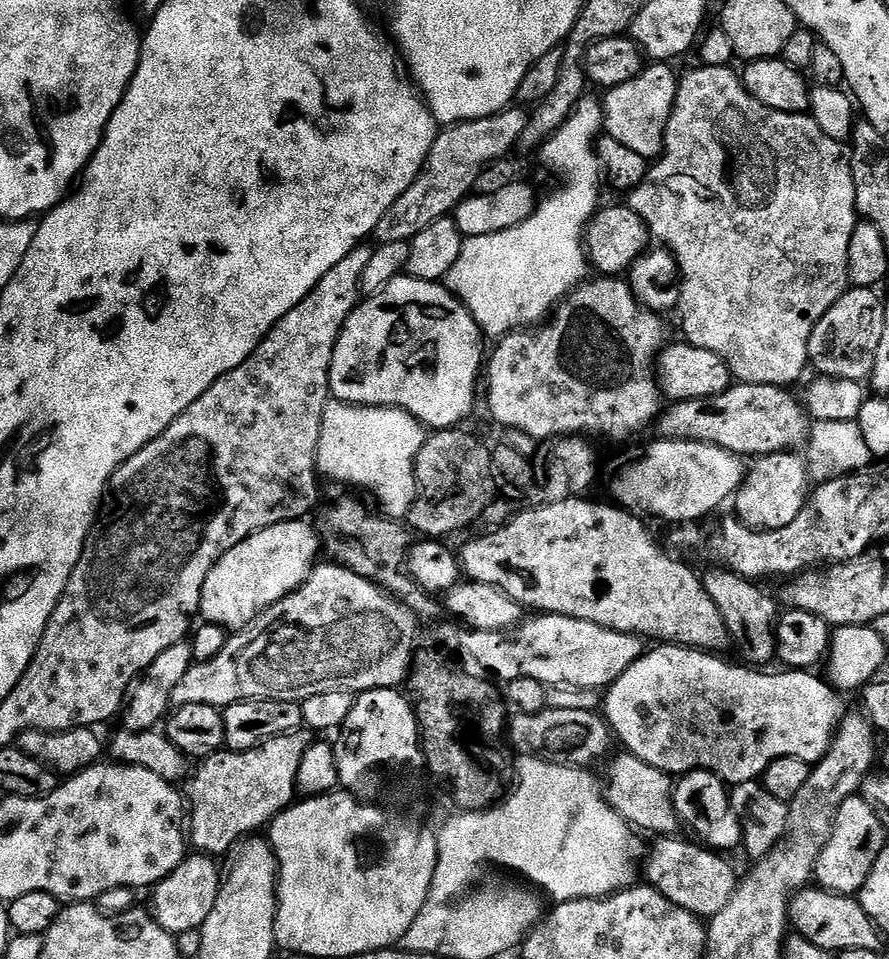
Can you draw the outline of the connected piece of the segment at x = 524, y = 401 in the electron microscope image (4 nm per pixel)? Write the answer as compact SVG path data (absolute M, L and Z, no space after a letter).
M600 276L585 279L572 289L554 311L543 322L526 328L517 328L508 335L499 337L496 349L491 349L486 360L486 380L488 376L488 412L504 428L512 428L513 433L524 432L527 436L533 436L538 442L555 440L557 436L574 436L577 434L592 434L597 432L600 436L609 436L612 440L628 440L636 436L648 423L655 421L662 411L662 393L658 383L658 357L666 347L669 339L668 332L664 329L665 317L659 312L652 312L649 308L643 308L636 301L636 295L632 293L632 287L627 279Z

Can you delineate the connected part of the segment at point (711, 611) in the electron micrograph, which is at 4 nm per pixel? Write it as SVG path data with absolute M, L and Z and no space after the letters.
M573 498L553 504L541 503L540 508L529 512L517 511L507 524L493 527L485 536L476 536L464 549L459 549L463 575L468 580L498 586L524 610L536 608L532 610L540 614L578 618L610 630L633 632L641 638L653 636L656 642L675 642L685 648L723 653L723 648L730 644L726 622L704 589L698 572L696 576L694 569L663 552L639 515L612 502L591 504L590 501Z

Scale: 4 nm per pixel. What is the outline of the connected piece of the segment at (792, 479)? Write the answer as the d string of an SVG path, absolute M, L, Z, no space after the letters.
M795 451L775 452L769 456L761 456L756 464L747 469L744 482L736 491L734 505L735 515L741 524L749 528L759 528L761 532L782 530L782 526L790 526L798 514L806 506L810 495L810 464Z

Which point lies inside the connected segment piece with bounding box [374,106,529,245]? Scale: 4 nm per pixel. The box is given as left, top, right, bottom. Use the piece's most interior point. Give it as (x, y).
(461, 151)

